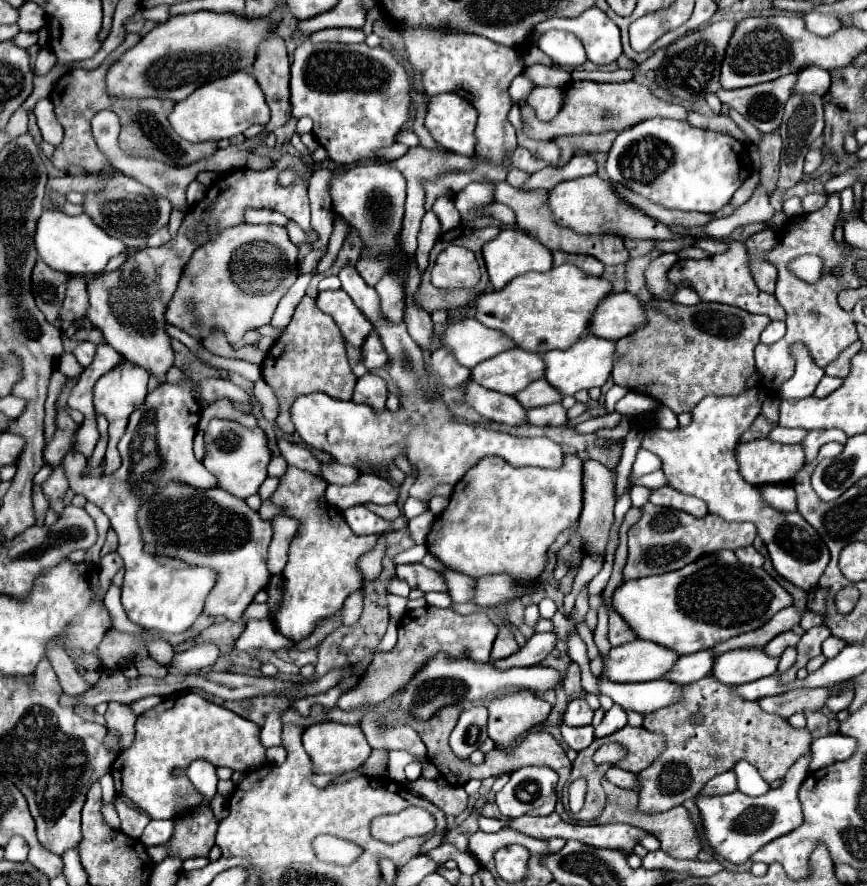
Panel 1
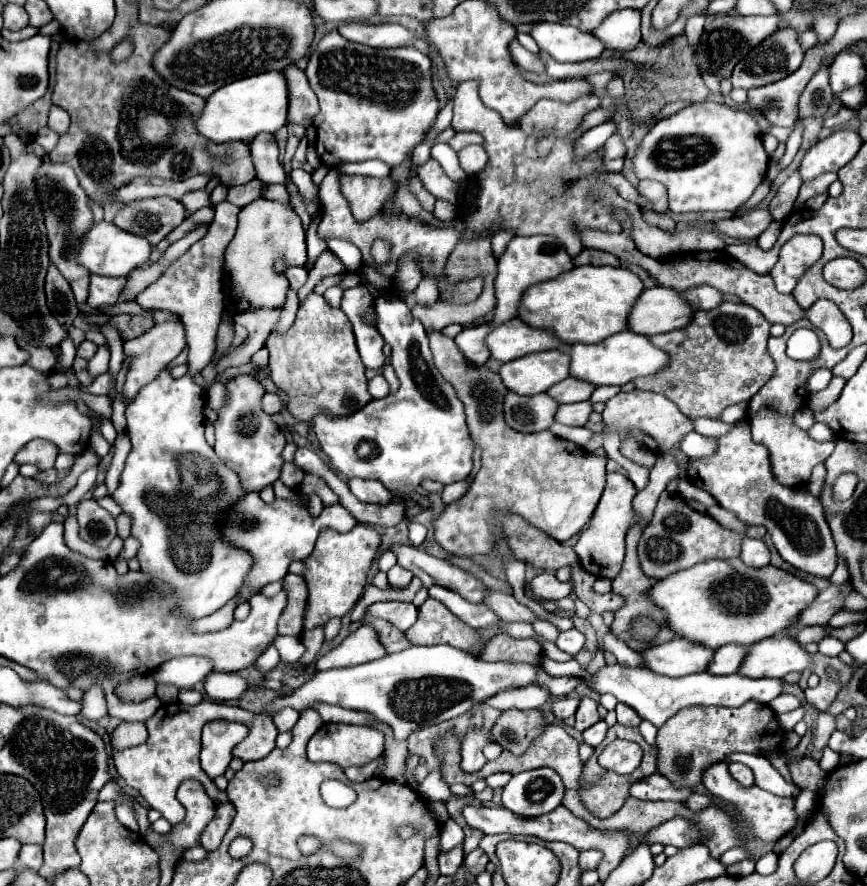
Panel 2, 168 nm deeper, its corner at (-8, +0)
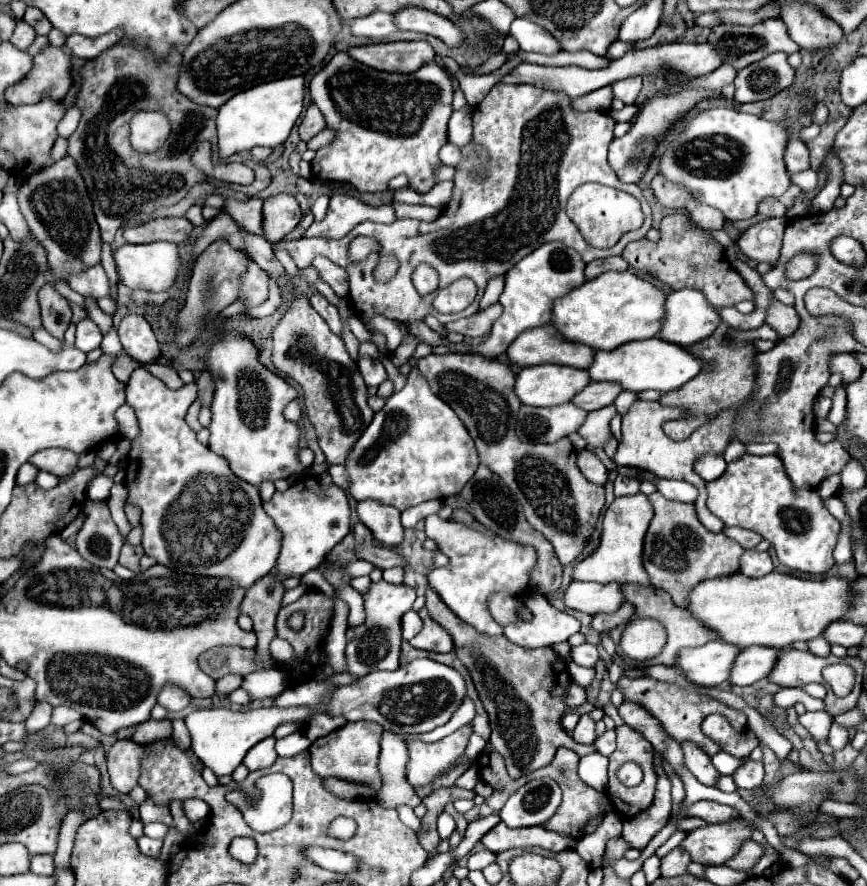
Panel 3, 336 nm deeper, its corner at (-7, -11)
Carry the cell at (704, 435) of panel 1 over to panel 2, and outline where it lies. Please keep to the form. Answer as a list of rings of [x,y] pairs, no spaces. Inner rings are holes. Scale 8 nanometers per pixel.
[[[742,421],[738,429],[734,429],[728,435],[718,439],[718,451],[712,457],[706,457],[700,461],[690,461],[688,479],[694,481],[694,485],[708,491],[718,501],[720,507],[736,513],[748,525],[764,525],[772,537],[774,547],[778,549],[782,559],[788,561],[790,565],[794,565],[796,569],[802,569],[806,573],[818,575],[818,577],[832,575],[832,571],[836,567],[836,545],[834,545],[828,521],[824,519],[824,507],[820,507],[820,499],[816,499],[810,493],[796,491],[792,487],[784,487],[782,483],[776,483],[776,479],[772,479],[772,465],[768,461],[768,449],[764,445],[758,445],[752,441],[750,425],[746,421]]]

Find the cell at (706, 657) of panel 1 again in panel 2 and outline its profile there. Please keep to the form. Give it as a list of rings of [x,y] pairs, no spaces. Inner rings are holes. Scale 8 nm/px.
[[[724,645],[720,649],[716,649],[716,655],[712,659],[712,665],[708,667],[708,673],[712,675],[730,675],[730,673],[738,673],[740,663],[744,661],[748,647],[740,647],[740,645]]]

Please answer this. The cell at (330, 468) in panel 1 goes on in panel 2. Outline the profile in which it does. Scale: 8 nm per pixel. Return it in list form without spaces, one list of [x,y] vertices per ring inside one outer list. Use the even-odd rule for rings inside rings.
[[[350,479],[350,491],[362,501],[372,505],[390,505],[394,495],[380,483],[380,481],[364,481],[364,479]]]

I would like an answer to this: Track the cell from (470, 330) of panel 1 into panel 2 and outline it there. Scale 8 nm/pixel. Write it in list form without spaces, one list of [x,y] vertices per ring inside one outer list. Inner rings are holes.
[[[512,319],[488,333],[486,347],[494,359],[506,363],[528,353],[564,349],[566,345],[560,343],[552,331],[532,329],[522,319]]]

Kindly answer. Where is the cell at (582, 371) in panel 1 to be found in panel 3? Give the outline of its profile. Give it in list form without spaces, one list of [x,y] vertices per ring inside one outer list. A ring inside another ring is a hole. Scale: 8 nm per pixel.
[[[657,336],[637,342],[627,342],[625,346],[619,346],[611,352],[595,350],[593,362],[587,368],[593,382],[615,382],[621,384],[623,390],[629,392],[641,392],[641,390],[659,390],[669,392],[679,386],[683,386],[689,378],[693,378],[701,370],[701,362],[693,358],[685,348],[665,342]]]

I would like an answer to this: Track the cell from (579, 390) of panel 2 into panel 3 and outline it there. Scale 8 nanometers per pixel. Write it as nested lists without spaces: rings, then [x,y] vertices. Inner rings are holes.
[[[591,382],[579,394],[573,396],[571,404],[575,404],[581,410],[591,412],[591,410],[599,410],[601,404],[603,406],[613,404],[613,400],[619,392],[621,392],[619,386],[611,386],[611,382]]]

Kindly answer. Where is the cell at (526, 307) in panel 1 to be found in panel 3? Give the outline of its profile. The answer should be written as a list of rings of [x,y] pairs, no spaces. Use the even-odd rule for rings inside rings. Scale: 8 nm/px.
[[[605,272],[571,290],[567,296],[557,298],[551,312],[551,324],[569,342],[579,342],[595,350],[615,350],[625,342],[655,336],[661,326],[663,302],[665,294],[637,274]]]

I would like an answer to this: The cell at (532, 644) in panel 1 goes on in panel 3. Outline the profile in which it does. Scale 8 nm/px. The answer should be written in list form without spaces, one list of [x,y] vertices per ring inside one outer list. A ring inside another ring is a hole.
[[[579,644],[579,646],[573,646],[571,648],[571,658],[577,666],[585,666],[585,668],[593,668],[597,658],[599,658],[599,652],[593,644]]]

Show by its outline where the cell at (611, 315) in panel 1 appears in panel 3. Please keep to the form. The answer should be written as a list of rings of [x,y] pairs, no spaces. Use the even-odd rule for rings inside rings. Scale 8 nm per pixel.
[[[677,290],[665,300],[665,314],[657,336],[685,348],[711,336],[719,322],[717,310],[711,308],[699,290]]]

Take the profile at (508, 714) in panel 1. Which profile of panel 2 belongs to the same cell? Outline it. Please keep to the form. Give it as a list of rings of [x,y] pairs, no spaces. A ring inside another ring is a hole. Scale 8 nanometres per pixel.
[[[562,697],[562,699],[556,699],[554,705],[552,705],[552,711],[558,719],[568,719],[576,713],[578,709],[578,703],[580,699],[578,697]]]

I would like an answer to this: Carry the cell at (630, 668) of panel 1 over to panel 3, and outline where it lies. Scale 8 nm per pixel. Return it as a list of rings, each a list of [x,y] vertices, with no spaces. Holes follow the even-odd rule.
[[[711,640],[699,648],[683,648],[673,666],[683,670],[683,676],[699,686],[719,686],[727,680],[731,660],[735,660],[735,646]]]

